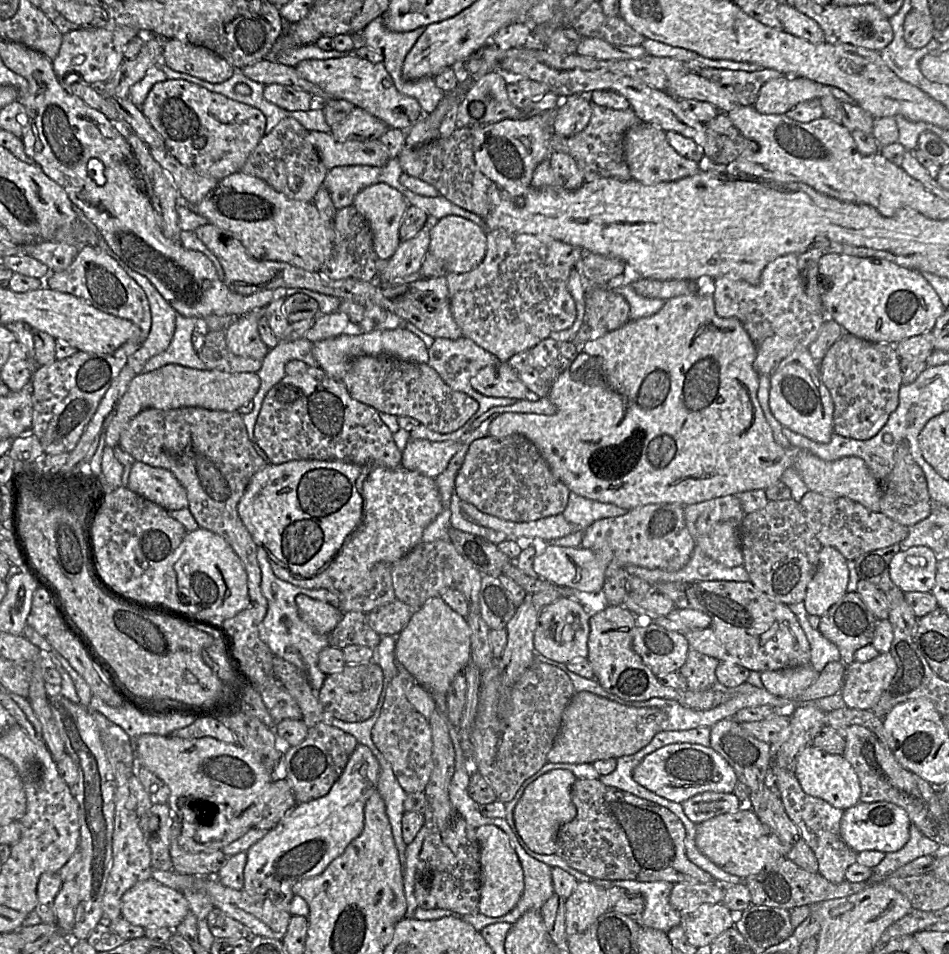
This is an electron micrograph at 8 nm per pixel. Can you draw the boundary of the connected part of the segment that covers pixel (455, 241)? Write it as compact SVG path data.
M450 215L434 222L430 230L430 253L436 257L447 273L466 273L484 259L487 248L486 233L479 225L461 216Z

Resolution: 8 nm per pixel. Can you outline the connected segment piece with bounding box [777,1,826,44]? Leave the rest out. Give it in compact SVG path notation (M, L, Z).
M780 2L777 7L777 17L783 24L784 31L812 44L826 42L824 32L819 24L799 12L791 3Z

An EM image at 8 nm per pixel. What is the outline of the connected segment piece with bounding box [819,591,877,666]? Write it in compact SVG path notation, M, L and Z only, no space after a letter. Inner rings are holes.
M857 591L847 592L831 608L820 617L819 631L835 644L840 653L840 662L846 666L855 661L855 652L872 643L877 619L866 607Z

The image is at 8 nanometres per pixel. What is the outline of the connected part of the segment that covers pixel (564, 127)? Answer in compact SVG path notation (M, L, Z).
M575 94L560 99L555 108L554 133L569 137L583 131L592 116L590 95Z

